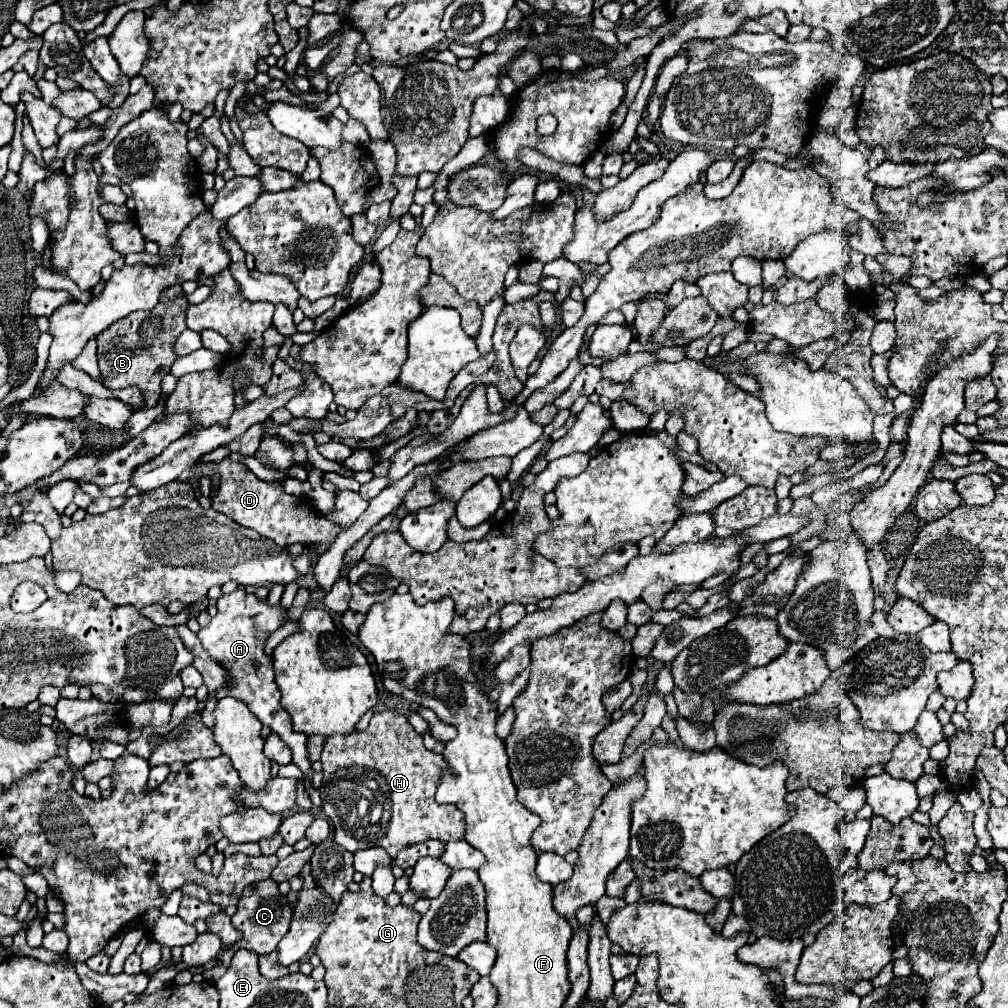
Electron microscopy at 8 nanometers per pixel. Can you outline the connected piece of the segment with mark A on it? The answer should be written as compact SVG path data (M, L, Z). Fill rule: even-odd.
M236 589L230 595L220 595L218 603L218 615L210 619L210 623L198 631L198 639L202 641L204 649L210 653L210 657L218 663L222 663L230 673L232 681L228 687L222 687L218 691L218 699L232 695L248 705L248 709L260 719L262 725L270 727L290 749L292 749L292 763L300 767L302 773L308 773L312 769L308 751L306 751L306 735L296 733L292 729L290 715L280 705L280 691L274 683L274 671L272 671L272 659L264 653L264 641L272 631L276 631L282 621L286 619L286 611L278 607L270 607L264 599L258 599L254 593L248 593L244 589Z

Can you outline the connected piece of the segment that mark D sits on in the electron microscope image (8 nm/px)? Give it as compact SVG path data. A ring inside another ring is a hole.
M222 461L216 467L204 467L202 471L196 473L196 479L208 477L212 473L212 469L220 473L218 489L212 489L212 507L216 511L222 511L224 515L228 515L236 523L258 531L262 537L274 539L278 545L304 543L304 545L330 547L330 543L334 543L334 539L342 531L342 527L328 521L326 517L318 515L308 497L286 495L278 481L276 483L260 481L250 469L246 469L240 463Z

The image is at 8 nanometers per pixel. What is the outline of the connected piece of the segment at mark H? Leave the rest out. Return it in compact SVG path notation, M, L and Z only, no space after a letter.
M394 711L374 713L366 731L354 731L350 735L330 735L322 749L322 811L330 819L334 827L334 841L348 851L382 847L390 857L412 843L438 839L452 841L464 837L464 819L456 807L438 805L434 801L436 781L440 773L446 769L446 761L442 755L428 751L422 743L420 733L406 721L404 715Z

